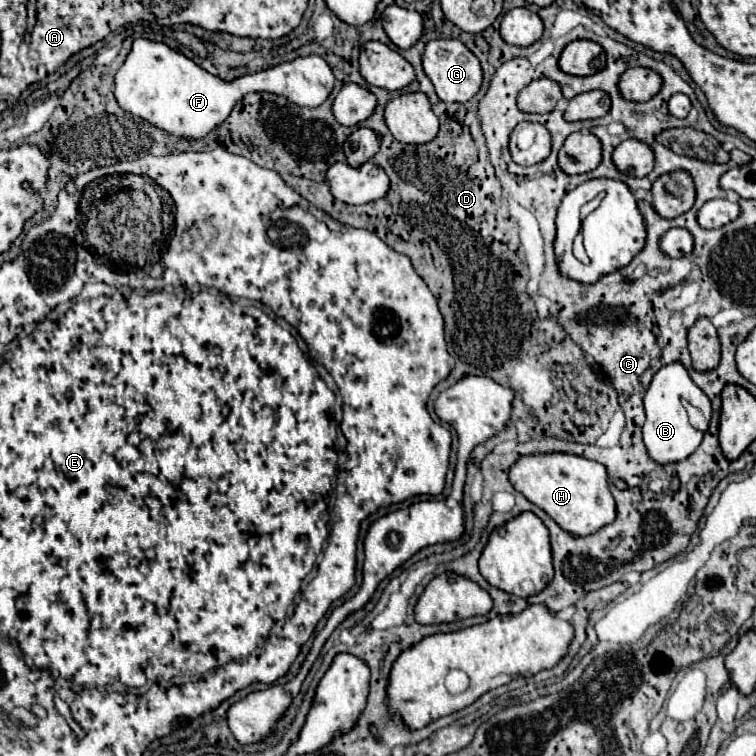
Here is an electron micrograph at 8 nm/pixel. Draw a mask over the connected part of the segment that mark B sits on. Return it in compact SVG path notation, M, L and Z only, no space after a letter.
M681 362L667 364L655 372L643 404L645 404L645 414L647 414L647 420L643 424L643 442L649 450L649 456L655 462L659 462L659 464L679 462L695 452L695 448L703 440L703 432L697 430L689 422L689 414L687 414L685 406L691 404L691 406L699 408L705 414L705 418L709 420L711 418L711 402L705 396L705 392L701 392L701 388L689 378L689 374Z

